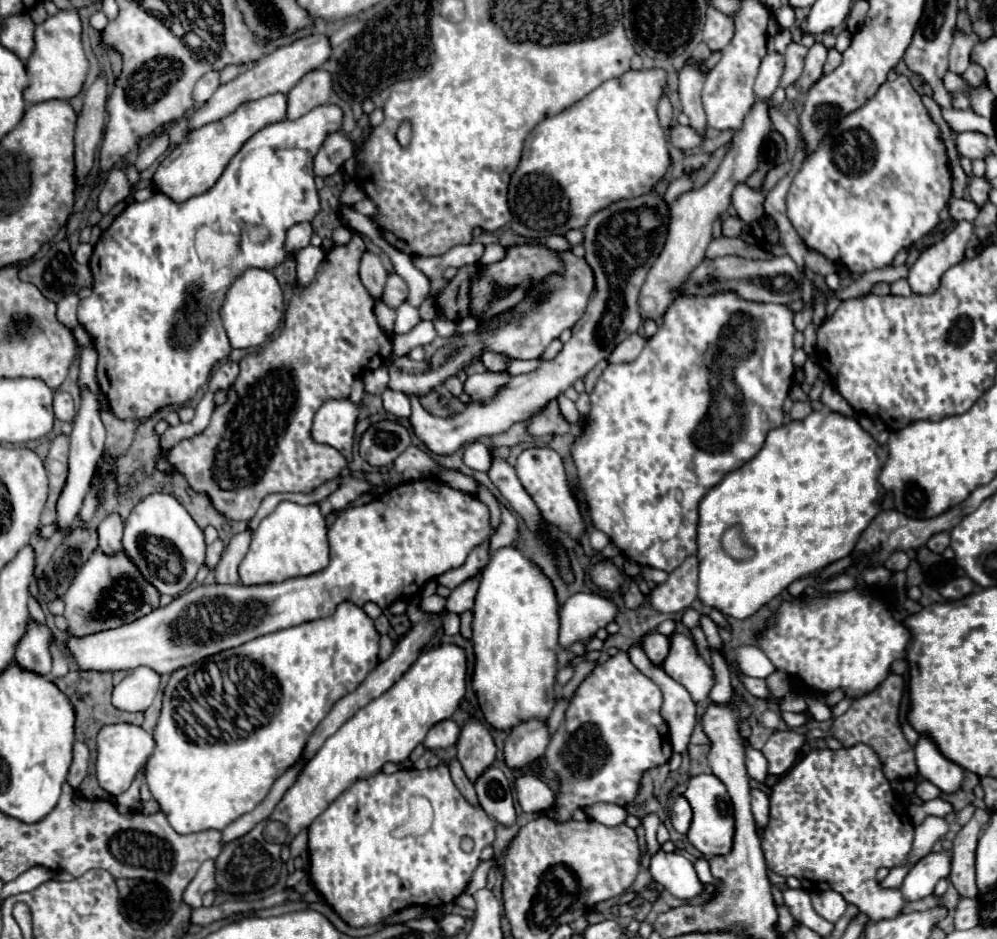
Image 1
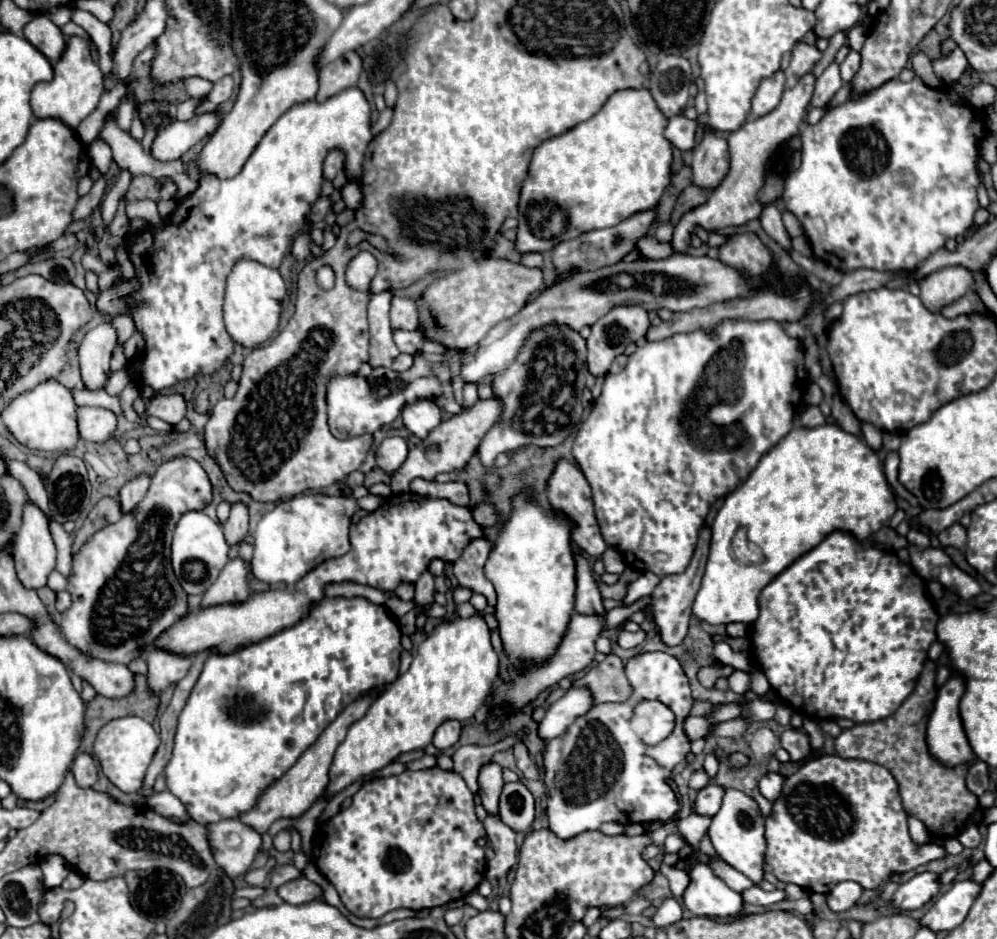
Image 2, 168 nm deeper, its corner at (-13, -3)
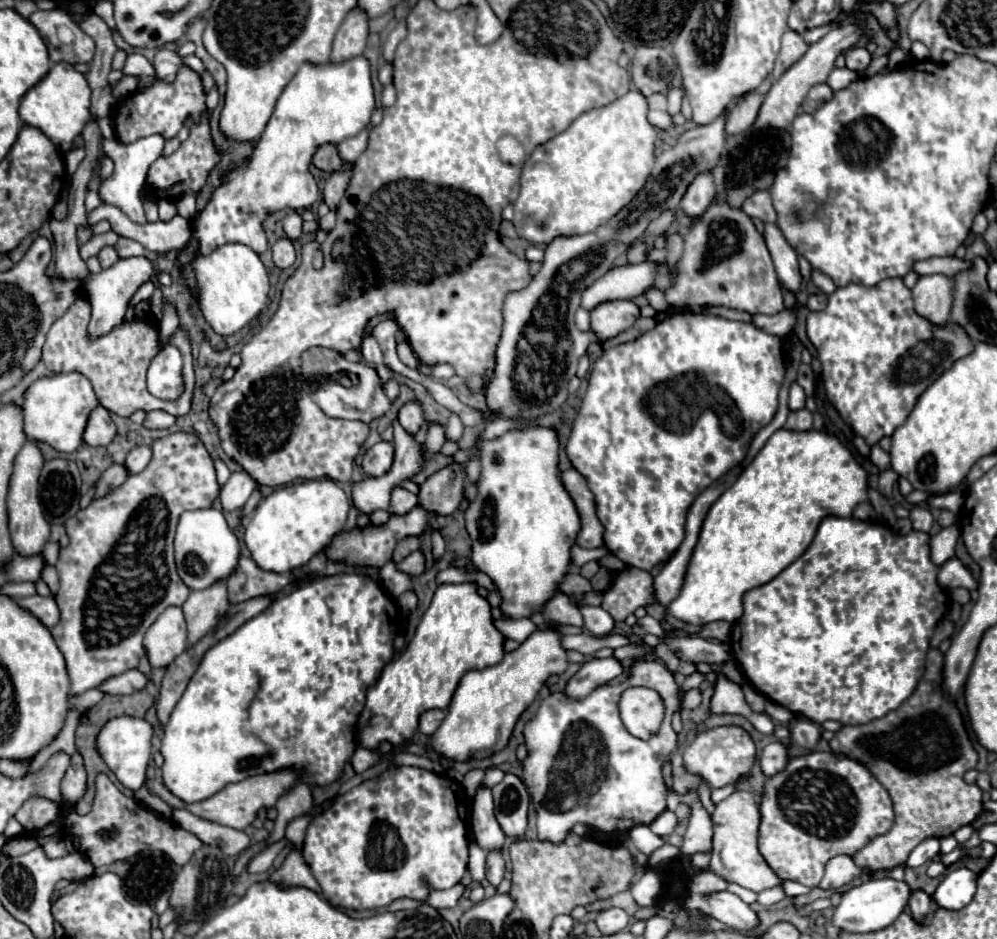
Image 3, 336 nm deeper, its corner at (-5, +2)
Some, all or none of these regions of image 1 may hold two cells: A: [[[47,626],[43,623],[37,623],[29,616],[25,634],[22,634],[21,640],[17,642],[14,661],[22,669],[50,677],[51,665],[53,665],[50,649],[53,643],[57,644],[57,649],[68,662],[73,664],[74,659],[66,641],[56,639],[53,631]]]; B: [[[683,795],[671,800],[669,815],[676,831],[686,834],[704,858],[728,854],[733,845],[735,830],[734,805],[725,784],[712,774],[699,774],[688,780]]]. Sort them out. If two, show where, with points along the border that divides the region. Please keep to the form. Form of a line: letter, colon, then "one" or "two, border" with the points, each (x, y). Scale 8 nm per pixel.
A: one
B: two, border (683, 794), (692, 812), (686, 834)

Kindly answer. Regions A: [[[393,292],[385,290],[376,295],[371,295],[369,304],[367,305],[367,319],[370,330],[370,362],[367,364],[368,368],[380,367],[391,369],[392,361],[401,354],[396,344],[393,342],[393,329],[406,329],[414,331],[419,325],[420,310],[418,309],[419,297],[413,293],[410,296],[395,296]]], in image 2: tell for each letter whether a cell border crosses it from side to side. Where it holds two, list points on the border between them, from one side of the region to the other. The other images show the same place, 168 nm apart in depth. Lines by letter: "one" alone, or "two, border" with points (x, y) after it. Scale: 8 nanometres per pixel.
A: two, border (392, 296), (389, 307), (389, 322), (393, 328)

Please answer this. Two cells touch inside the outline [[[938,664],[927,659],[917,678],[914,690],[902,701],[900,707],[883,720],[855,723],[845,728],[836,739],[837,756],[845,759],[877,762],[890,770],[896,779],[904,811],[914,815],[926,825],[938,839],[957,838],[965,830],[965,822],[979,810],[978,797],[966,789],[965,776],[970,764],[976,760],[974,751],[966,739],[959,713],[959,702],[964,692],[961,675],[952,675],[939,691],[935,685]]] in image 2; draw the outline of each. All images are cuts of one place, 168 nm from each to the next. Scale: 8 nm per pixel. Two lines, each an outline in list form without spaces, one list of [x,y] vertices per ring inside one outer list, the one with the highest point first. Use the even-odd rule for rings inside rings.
[[[927,659],[914,690],[894,713],[883,720],[855,723],[843,729],[835,739],[840,758],[877,762],[890,770],[898,784],[904,811],[922,820],[931,834],[944,840],[957,838],[965,830],[965,822],[979,810],[979,806],[978,797],[966,789],[965,776],[969,765],[944,768],[928,751],[926,729],[937,697],[937,668],[937,663]]]
[[[952,675],[937,691],[936,701],[930,712],[926,729],[926,744],[930,756],[944,768],[970,765],[976,760],[974,751],[966,739],[959,713],[959,702],[964,692],[964,680],[961,675]]]

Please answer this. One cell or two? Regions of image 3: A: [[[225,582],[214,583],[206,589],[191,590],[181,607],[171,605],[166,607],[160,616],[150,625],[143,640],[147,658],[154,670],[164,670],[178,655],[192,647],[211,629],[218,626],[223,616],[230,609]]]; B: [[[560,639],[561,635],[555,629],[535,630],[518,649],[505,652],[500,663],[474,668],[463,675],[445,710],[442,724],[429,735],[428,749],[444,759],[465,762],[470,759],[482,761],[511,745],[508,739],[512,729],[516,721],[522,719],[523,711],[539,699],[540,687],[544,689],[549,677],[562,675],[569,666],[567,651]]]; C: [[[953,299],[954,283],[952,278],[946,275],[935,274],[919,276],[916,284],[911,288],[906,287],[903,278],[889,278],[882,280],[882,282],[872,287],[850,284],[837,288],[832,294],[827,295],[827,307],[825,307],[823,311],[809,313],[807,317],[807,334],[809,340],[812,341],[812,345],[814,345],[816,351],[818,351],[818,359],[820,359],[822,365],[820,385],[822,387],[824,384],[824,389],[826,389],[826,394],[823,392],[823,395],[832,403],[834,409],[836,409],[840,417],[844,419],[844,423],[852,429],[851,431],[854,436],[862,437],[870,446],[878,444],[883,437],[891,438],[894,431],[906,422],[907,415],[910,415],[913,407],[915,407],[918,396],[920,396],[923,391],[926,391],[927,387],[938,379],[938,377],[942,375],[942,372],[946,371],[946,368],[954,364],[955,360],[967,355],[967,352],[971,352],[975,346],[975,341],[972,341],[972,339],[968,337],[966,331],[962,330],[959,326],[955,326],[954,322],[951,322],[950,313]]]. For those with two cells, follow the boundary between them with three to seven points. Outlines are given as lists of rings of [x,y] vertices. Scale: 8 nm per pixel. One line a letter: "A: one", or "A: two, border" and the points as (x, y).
A: two, border (181, 607), (186, 624), (187, 647)
B: one
C: two, border (911, 288), (913, 308), (918, 314), (934, 324), (941, 325), (948, 321), (950, 322)

